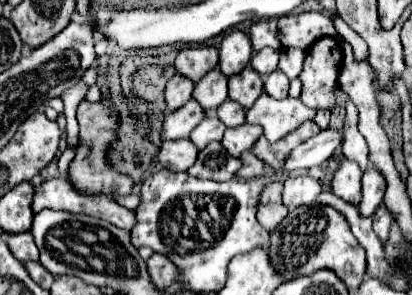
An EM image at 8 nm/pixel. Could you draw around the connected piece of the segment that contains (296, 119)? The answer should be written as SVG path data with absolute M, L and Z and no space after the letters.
M261 94L259 100L247 110L247 122L263 126L263 134L269 142L277 142L305 120L313 120L315 110L307 108L299 98L275 100L269 94Z

